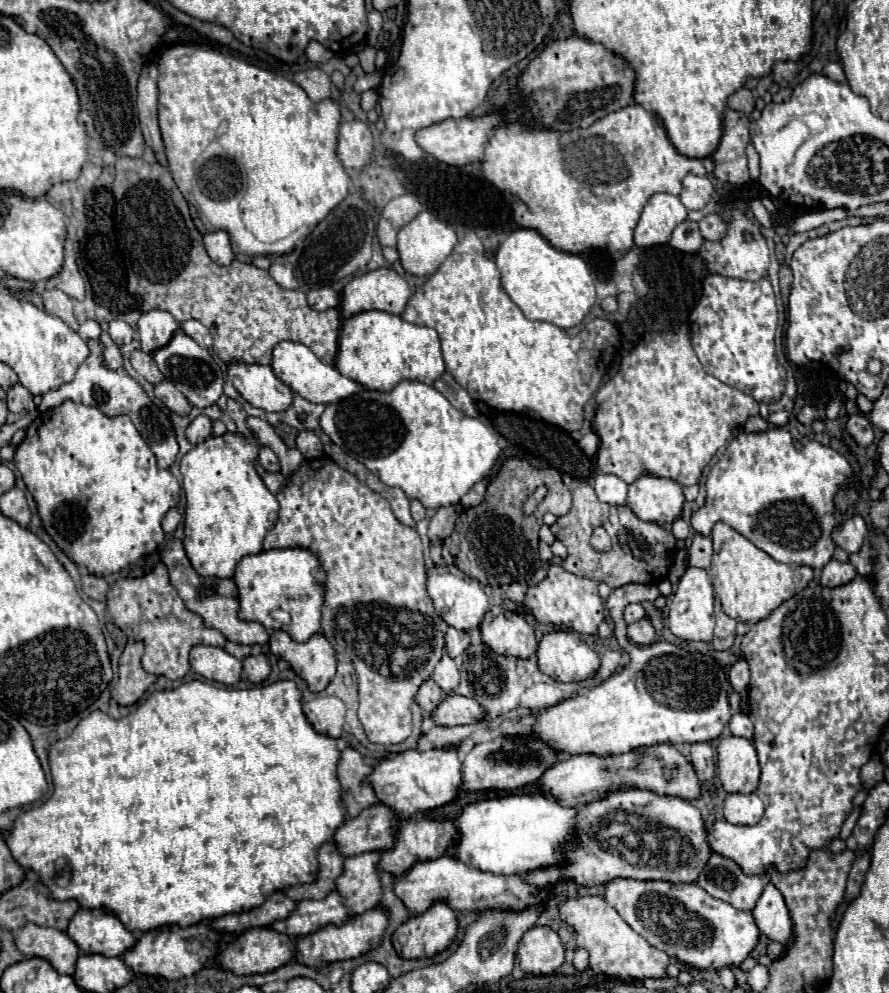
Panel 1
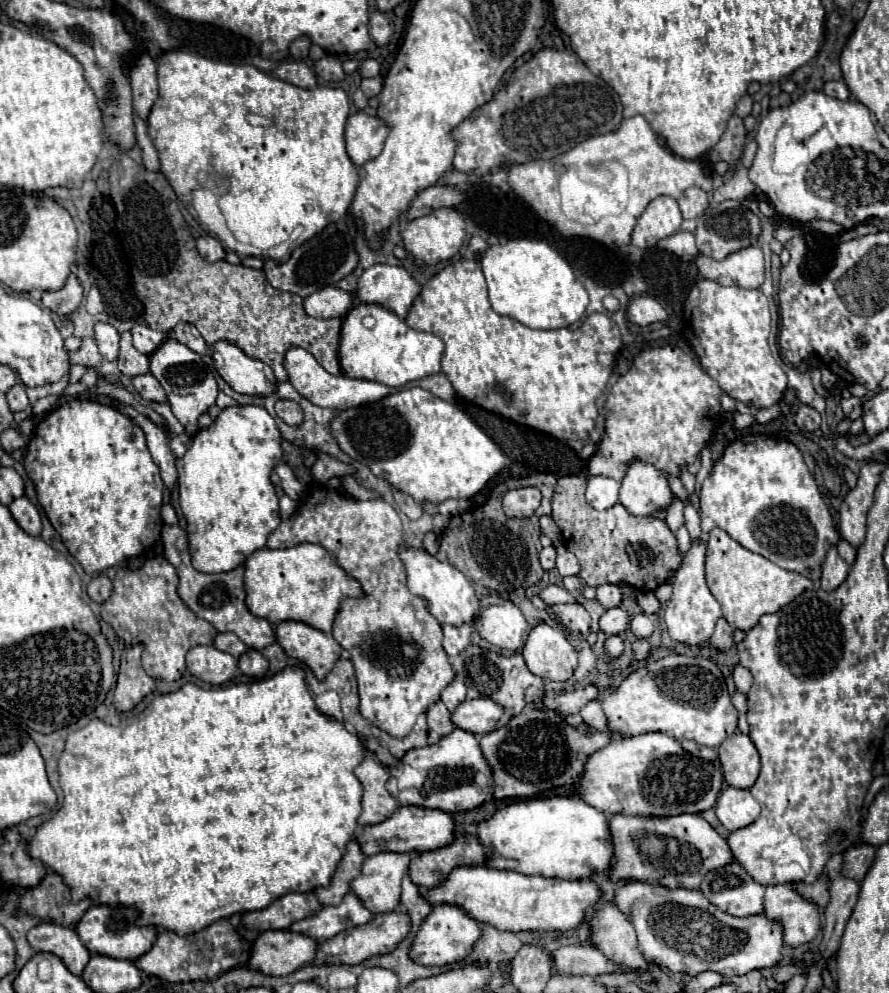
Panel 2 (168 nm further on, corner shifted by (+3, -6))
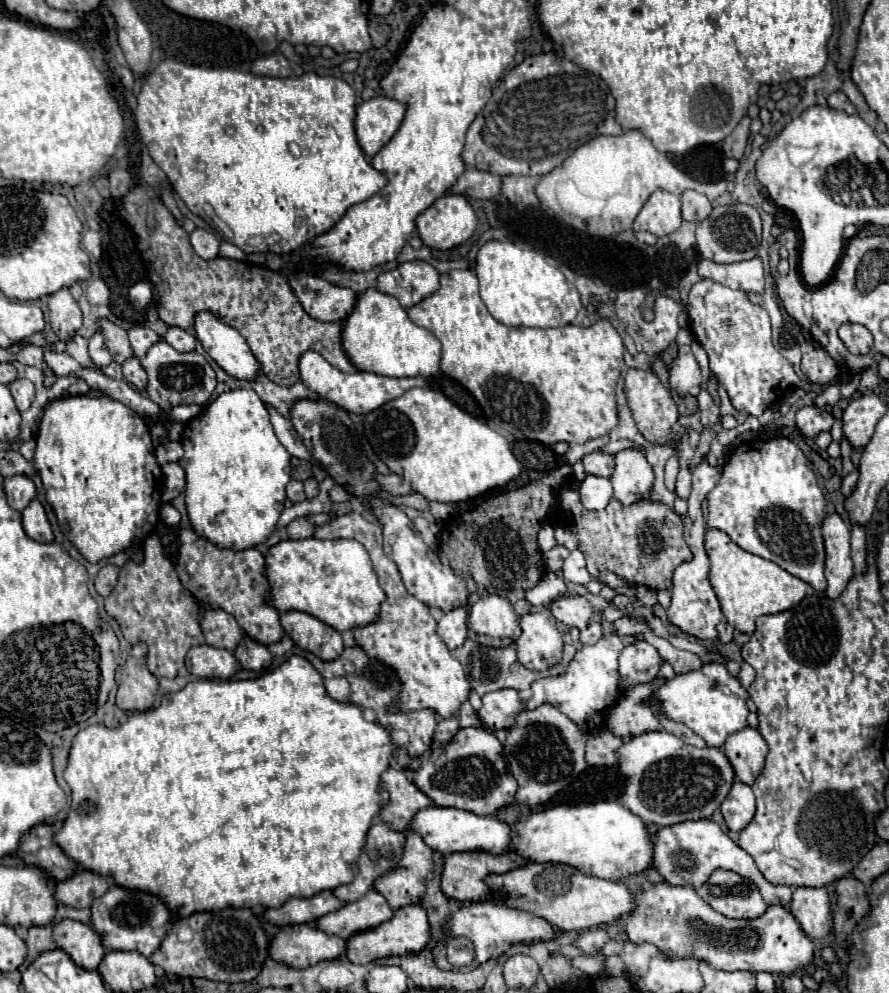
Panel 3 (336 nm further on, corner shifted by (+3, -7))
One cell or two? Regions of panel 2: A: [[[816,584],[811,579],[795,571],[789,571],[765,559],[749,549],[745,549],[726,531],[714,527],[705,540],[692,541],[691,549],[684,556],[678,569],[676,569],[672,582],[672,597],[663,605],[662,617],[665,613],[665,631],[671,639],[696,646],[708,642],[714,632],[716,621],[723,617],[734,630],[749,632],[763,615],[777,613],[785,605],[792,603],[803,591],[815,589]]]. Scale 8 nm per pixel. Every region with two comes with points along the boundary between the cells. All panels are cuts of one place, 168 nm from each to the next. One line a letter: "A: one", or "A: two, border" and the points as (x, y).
A: two, border (705, 540), (705, 581), (710, 593), (720, 607), (722, 616)

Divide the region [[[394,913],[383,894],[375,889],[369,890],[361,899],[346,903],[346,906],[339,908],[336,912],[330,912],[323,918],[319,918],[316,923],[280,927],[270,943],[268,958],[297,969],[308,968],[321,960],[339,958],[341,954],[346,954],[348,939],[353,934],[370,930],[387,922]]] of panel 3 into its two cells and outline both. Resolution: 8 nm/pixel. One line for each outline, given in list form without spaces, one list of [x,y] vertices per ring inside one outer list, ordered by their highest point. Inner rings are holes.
[[[372,889],[356,902],[346,903],[346,906],[336,912],[319,918],[316,925],[326,934],[348,940],[357,932],[370,930],[387,922],[394,913],[385,896]]]
[[[316,923],[280,927],[272,939],[269,959],[304,969],[346,954],[348,940],[326,934]]]

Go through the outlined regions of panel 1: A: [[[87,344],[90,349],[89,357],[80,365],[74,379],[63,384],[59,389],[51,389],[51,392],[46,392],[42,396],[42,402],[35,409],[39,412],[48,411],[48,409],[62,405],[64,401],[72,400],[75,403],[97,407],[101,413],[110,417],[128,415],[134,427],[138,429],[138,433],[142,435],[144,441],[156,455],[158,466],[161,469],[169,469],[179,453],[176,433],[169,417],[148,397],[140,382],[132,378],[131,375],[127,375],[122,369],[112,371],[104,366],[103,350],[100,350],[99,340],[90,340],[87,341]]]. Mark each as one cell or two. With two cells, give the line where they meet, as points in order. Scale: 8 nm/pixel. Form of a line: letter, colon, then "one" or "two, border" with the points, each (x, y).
A: one

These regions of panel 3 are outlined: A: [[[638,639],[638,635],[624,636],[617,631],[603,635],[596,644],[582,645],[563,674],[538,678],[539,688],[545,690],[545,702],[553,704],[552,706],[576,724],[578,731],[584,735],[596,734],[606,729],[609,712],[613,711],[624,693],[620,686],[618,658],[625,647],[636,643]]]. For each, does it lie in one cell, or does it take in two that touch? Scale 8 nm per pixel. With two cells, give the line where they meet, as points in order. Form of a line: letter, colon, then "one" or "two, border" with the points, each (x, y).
A: one

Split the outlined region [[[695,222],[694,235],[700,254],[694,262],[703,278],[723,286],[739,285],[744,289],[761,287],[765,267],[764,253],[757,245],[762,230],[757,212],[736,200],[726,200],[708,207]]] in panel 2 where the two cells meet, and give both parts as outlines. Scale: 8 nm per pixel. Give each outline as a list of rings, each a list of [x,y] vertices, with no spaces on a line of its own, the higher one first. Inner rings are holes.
[[[726,200],[719,204],[708,207],[700,217],[696,218],[697,249],[700,254],[713,257],[713,259],[724,259],[729,253],[738,249],[756,245],[761,233],[762,226],[757,212],[746,208],[744,204],[736,200]]]
[[[757,244],[738,249],[720,260],[699,254],[694,262],[703,278],[723,286],[758,289],[764,283],[764,253]]]

